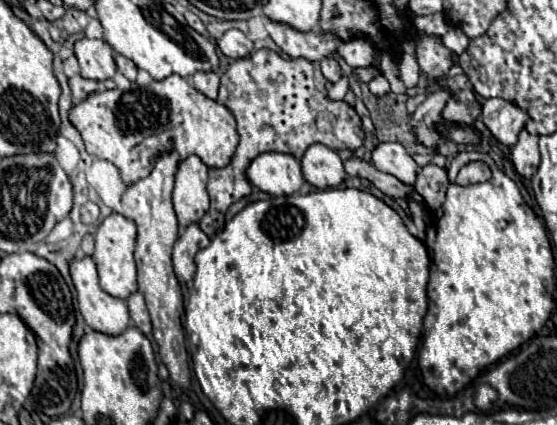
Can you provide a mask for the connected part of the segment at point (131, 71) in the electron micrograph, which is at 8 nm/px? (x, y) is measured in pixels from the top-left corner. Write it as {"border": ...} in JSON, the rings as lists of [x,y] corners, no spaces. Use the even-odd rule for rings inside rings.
{"border":[[[113,53],[113,59],[115,59],[115,65],[117,65],[117,71],[121,71],[129,81],[135,81],[137,77],[137,67],[131,59],[119,55],[119,53]]]}

